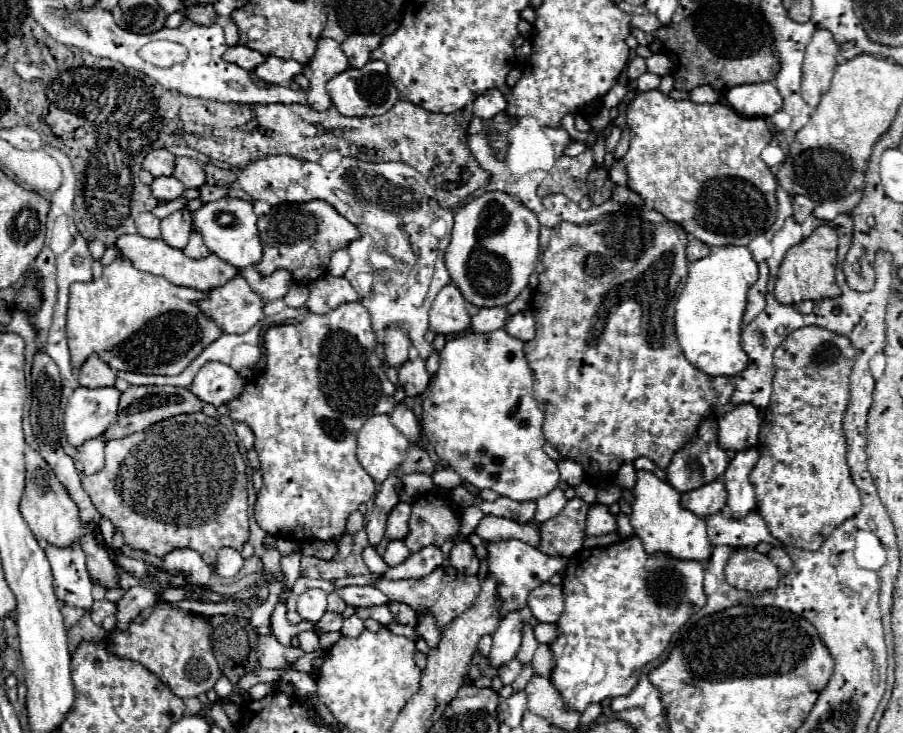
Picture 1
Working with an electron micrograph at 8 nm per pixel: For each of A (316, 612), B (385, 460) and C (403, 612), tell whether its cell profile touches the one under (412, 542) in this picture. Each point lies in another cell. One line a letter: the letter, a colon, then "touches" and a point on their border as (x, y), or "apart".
A: apart
B: apart
C: apart

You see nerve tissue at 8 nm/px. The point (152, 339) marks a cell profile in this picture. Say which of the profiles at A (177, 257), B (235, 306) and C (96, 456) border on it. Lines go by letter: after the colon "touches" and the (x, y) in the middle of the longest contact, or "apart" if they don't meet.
A: touches (161, 276)
B: touches (208, 316)
C: apart

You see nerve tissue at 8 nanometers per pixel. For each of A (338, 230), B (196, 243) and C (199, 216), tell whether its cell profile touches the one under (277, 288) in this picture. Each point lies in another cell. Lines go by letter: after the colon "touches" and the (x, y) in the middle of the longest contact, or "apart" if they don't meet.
A: touches (274, 272)
B: apart
C: touches (247, 266)

